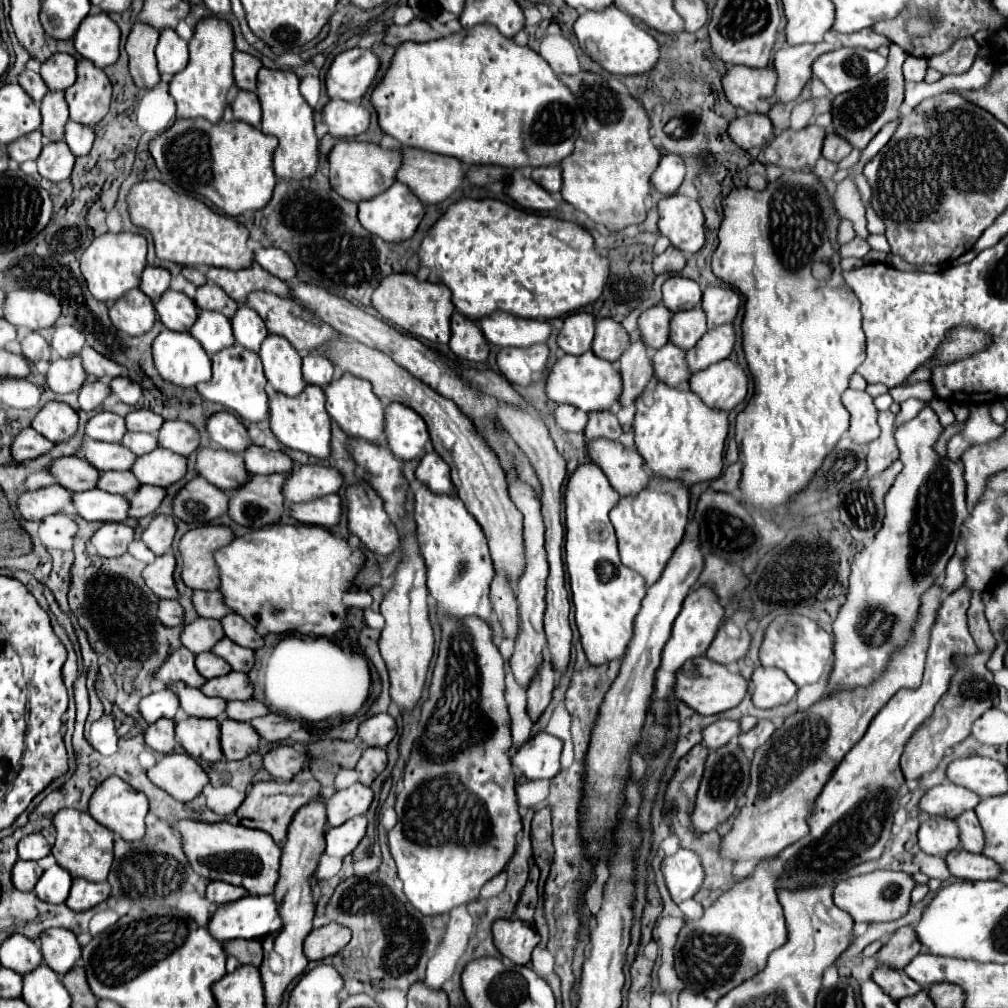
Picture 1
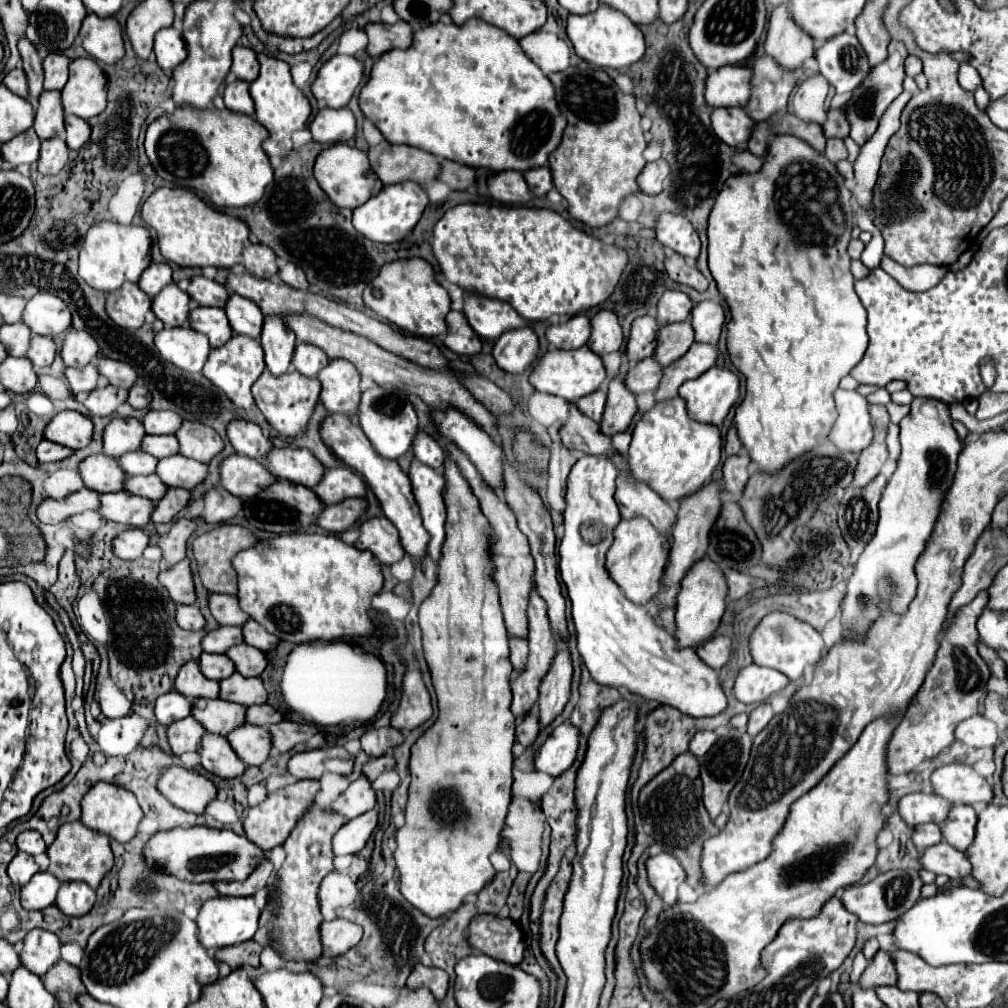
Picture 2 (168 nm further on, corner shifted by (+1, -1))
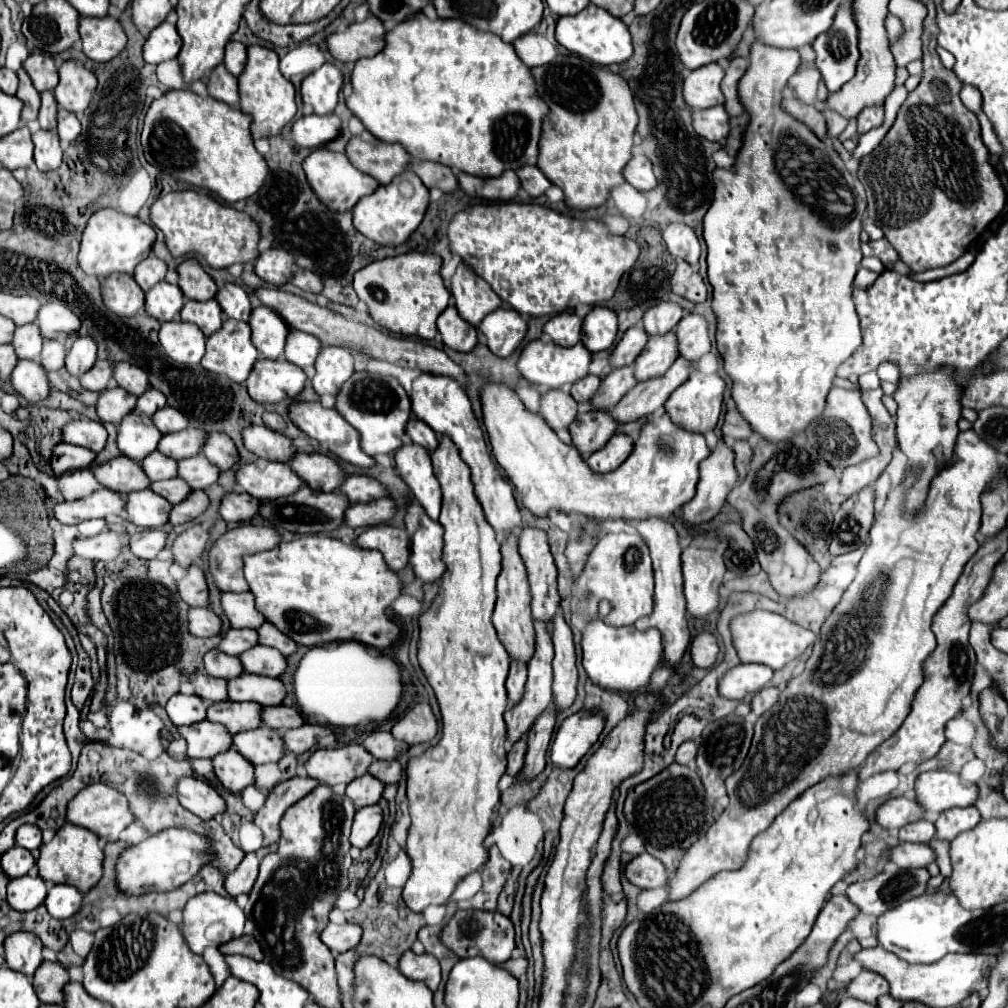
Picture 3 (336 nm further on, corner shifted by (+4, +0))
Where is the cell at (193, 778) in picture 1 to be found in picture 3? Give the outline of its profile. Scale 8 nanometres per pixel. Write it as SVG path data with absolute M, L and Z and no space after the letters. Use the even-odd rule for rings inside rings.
M184 777L178 783L178 801L182 807L198 815L202 821L214 819L218 813L226 811L224 799L216 793L214 787L208 783L196 779L196 777Z

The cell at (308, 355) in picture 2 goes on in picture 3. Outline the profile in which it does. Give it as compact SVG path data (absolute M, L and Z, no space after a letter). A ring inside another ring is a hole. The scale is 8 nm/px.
M292 329L288 333L288 341L286 341L286 359L294 365L298 365L308 377L312 377L312 371L314 371L314 359L320 351L322 343L320 339L316 339L314 335L308 335L304 331L298 331L298 329Z

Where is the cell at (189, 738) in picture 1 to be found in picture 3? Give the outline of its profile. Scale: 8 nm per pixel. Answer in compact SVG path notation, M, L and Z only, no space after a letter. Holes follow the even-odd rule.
M234 747L228 751L216 755L214 759L214 771L224 789L232 793L242 793L246 787L254 785L254 765L248 763Z

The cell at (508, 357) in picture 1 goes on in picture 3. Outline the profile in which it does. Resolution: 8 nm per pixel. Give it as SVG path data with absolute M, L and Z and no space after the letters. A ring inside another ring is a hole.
M498 307L484 317L478 329L484 333L490 351L498 357L508 357L514 353L526 337L526 321L514 309L504 307Z

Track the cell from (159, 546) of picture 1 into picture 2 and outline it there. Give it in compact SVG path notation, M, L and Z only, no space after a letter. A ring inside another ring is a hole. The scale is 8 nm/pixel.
M179 518L171 524L171 530L163 536L159 536L157 546L163 552L163 560L171 566L177 564L179 560L185 558L185 544L187 538L191 536L191 532L195 530L195 522L187 520L187 518Z

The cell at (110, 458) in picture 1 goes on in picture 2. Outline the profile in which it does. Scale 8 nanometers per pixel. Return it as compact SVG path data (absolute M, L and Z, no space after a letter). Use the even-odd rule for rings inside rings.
M137 450L137 452L125 452L123 456L117 458L117 462L125 474L135 476L135 474L153 474L157 458L153 458L143 450Z

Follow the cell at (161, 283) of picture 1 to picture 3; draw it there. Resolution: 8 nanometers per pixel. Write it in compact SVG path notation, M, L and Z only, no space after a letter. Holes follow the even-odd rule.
M150 255L148 259L144 259L144 261L136 267L136 271L134 271L134 279L136 279L136 283L138 283L144 291L148 291L152 285L164 281L166 271L168 271L166 263L164 263L162 259Z

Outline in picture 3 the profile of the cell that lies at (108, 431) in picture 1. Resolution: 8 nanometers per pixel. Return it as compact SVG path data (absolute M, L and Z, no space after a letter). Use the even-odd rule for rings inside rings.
M130 413L122 419L118 429L118 449L134 461L142 461L146 455L154 453L160 439L162 433L154 421L142 413Z

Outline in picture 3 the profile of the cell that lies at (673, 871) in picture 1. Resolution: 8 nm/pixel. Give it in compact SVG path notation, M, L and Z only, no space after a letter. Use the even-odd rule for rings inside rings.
M642 853L642 855L634 857L626 865L624 875L632 885L636 885L640 889L666 887L666 883L668 883L666 867L656 857L652 857L650 853Z

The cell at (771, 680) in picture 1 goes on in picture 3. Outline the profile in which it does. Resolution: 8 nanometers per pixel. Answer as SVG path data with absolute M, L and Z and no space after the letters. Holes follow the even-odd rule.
M736 665L732 671L726 671L718 683L720 695L726 699L746 699L748 693L756 693L766 687L772 679L774 671L766 665Z

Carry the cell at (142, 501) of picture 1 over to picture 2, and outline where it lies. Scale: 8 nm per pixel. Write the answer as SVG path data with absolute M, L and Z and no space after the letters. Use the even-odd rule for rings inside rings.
M167 488L165 496L155 502L155 508L153 508L153 514L151 514L151 522L157 524L157 522L171 522L173 516L189 502L189 492L183 490L183 488Z

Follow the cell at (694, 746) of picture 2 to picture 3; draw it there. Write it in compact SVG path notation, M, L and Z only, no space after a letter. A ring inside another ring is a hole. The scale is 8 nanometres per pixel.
M686 741L686 743L682 743L682 745L678 747L678 751L676 751L676 763L680 763L680 765L688 765L688 763L696 757L696 751L698 751L698 747L696 747L694 741Z

